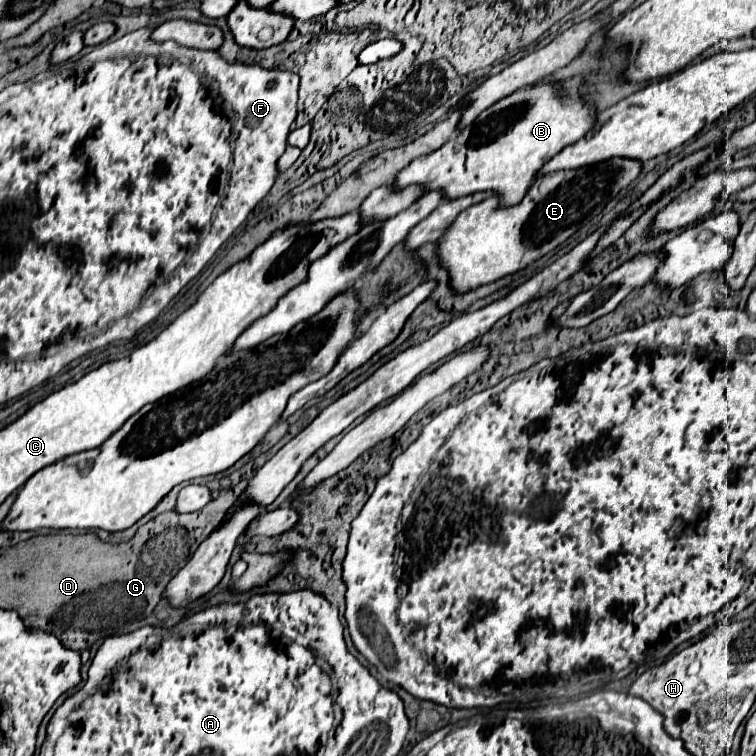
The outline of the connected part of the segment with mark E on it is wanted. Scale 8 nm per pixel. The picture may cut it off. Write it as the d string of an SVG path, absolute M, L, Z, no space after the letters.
M609 159L575 171L543 175L535 179L525 199L513 207L497 209L497 199L489 197L465 209L437 241L439 265L447 271L451 289L463 295L535 263L569 239L585 221L599 215L605 203L639 175L639 169L639 161Z

